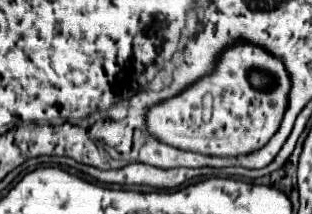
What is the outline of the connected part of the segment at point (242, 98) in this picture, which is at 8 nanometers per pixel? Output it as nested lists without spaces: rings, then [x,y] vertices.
[[[234,39],[218,55],[214,69],[182,93],[146,111],[146,129],[158,141],[212,157],[238,157],[262,149],[278,131],[292,81],[278,57],[246,39]]]

